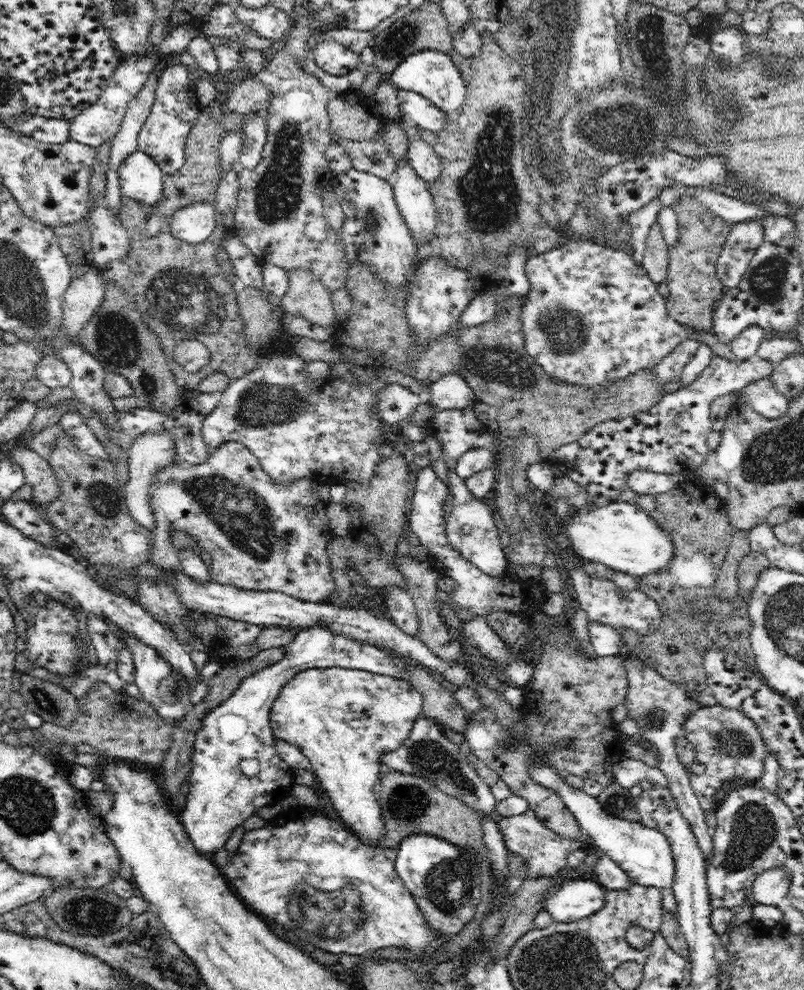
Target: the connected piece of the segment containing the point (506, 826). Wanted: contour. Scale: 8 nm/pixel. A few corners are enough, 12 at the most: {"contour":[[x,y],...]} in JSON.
{"contour":[[528,809],[497,816],[527,878],[554,877],[583,838],[568,840]]}

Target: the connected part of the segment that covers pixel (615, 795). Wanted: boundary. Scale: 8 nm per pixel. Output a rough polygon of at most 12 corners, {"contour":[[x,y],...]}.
{"contour":[[614,780],[597,797],[612,817],[641,822],[637,799]]}

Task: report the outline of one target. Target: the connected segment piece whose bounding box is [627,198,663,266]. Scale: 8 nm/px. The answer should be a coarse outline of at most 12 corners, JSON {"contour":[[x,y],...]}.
{"contour":[[651,199],[629,217],[632,258],[641,266],[645,242],[663,204]]}

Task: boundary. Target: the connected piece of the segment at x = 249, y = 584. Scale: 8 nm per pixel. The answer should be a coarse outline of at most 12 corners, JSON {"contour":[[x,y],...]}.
{"contour":[[235,441],[164,465],[147,563],[327,602],[334,533],[314,483],[274,483]]}

